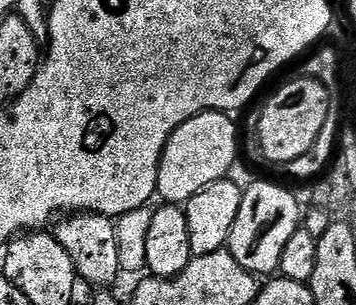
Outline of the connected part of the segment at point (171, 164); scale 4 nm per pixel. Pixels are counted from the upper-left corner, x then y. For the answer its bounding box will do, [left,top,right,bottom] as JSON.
[158,111,239,206]

